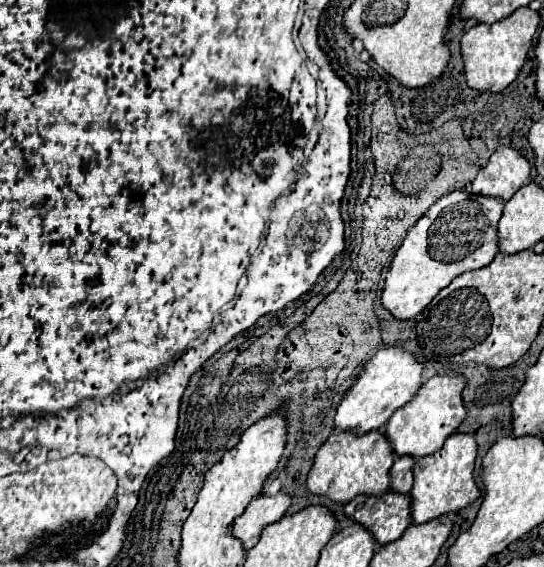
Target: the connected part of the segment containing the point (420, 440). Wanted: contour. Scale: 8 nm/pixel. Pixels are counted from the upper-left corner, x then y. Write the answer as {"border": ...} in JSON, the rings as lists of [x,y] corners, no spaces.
{"border":[[[437,374],[429,378],[421,386],[419,394],[415,394],[415,398],[407,406],[397,410],[391,416],[391,422],[387,422],[385,426],[393,452],[397,456],[415,456],[415,458],[437,452],[443,446],[445,438],[459,428],[459,424],[467,414],[463,406],[463,396],[461,396],[463,386],[465,386],[463,374]]]}

